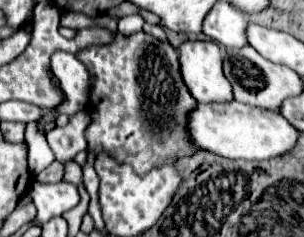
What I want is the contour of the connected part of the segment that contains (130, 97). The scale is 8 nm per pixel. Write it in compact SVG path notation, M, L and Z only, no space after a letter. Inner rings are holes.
M142 30L130 36L116 32L112 42L86 46L76 58L90 74L86 112L92 122L86 126L88 152L94 156L104 152L116 162L132 166L140 176L168 160L200 152L188 130L196 100L182 80L178 50L168 40L158 40Z

